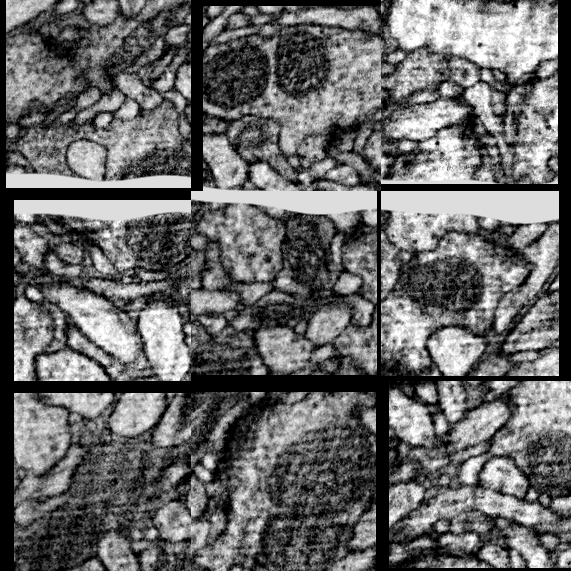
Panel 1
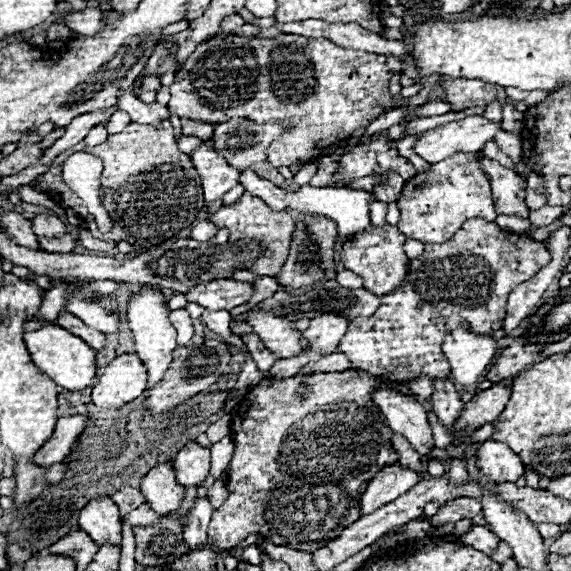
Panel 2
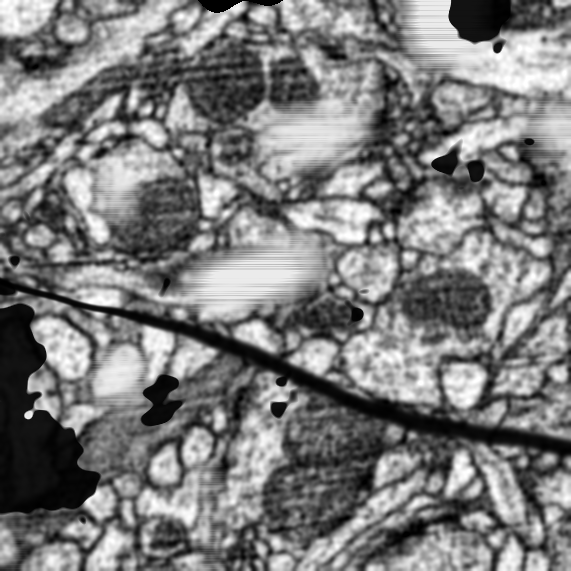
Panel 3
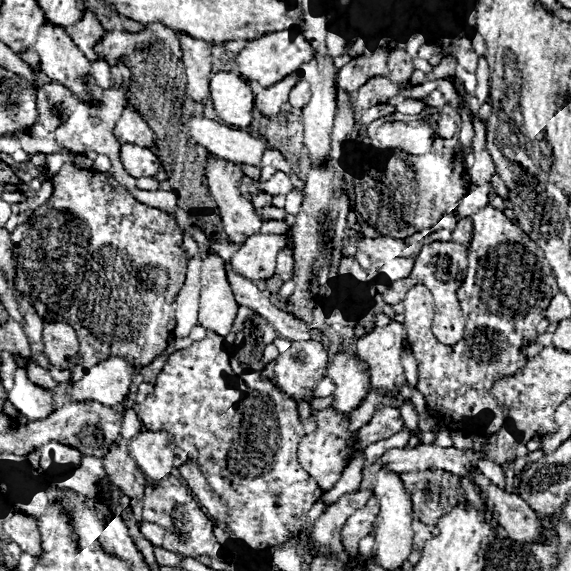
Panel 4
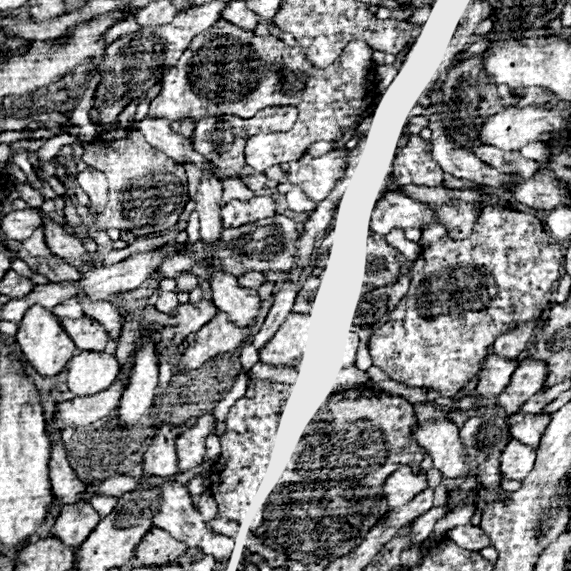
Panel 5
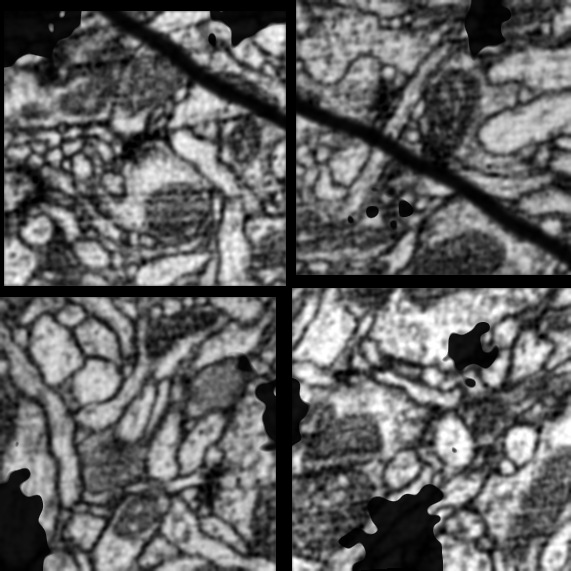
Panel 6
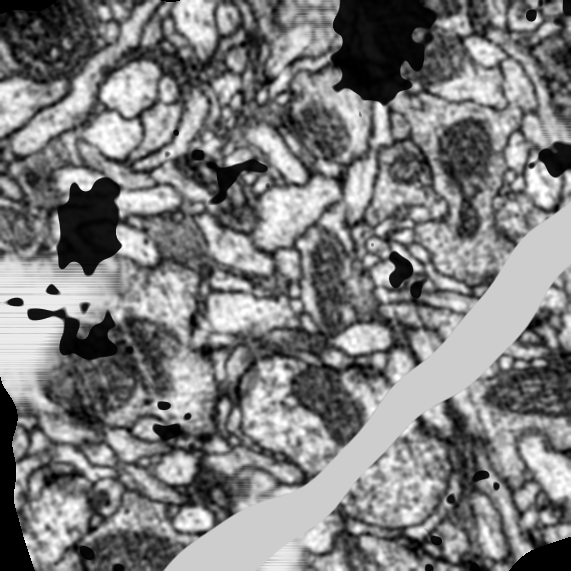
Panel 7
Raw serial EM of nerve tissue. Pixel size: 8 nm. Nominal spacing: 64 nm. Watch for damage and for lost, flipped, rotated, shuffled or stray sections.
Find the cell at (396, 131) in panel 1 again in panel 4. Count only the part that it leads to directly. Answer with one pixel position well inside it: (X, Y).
(393, 534)

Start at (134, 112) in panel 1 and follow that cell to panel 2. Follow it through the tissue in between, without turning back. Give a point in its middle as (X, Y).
(118, 123)

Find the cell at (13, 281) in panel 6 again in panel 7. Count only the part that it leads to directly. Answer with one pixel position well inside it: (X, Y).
(192, 15)

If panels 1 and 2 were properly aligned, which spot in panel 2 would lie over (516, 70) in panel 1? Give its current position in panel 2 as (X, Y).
(530, 85)

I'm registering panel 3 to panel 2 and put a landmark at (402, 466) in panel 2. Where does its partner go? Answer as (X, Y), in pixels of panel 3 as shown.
(408, 445)

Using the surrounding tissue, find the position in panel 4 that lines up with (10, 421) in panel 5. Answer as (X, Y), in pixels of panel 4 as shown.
(207, 5)

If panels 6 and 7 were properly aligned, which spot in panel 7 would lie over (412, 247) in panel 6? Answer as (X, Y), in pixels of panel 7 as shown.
(336, 363)

